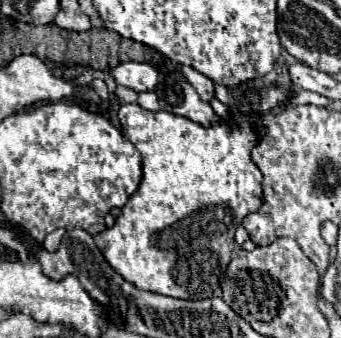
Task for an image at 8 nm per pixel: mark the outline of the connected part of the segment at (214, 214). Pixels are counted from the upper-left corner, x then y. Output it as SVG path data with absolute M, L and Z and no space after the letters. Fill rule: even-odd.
M271 86L261 92L249 92L247 98L233 116L233 126L213 124L203 128L183 116L169 112L149 112L139 104L127 104L119 108L119 122L125 136L141 152L143 158L143 178L137 192L121 208L121 216L115 218L111 228L95 234L95 244L103 252L109 266L119 272L127 282L135 284L139 290L157 292L171 298L185 300L205 300L221 296L221 274L231 260L235 248L233 232L241 220L261 206L261 172L251 160L251 148L259 140L251 128L257 122L259 112L269 112L281 106L289 90Z

